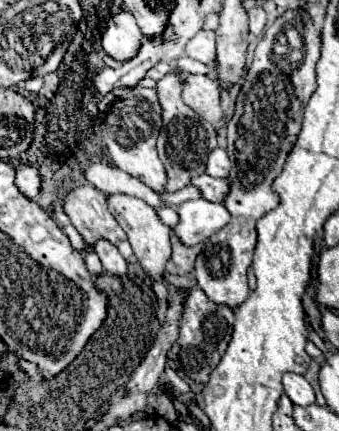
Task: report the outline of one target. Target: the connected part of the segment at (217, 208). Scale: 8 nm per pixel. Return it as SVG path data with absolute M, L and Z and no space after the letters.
M204 198L182 202L178 206L178 214L180 222L174 230L186 246L194 246L208 240L230 220L230 212L224 204L210 202Z

